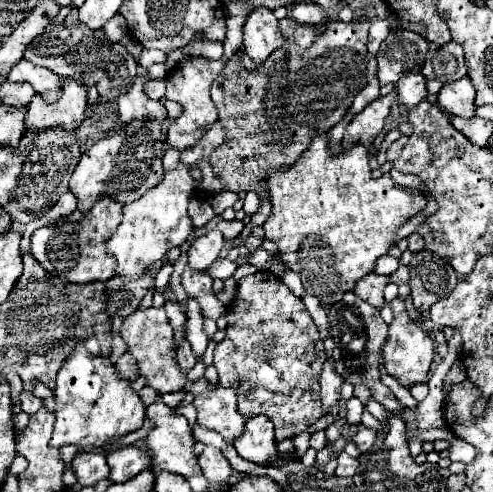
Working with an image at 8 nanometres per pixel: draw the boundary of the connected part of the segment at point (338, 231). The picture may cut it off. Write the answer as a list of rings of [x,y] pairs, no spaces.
[[[327,132],[315,136],[309,148],[291,164],[287,170],[275,170],[267,178],[273,212],[263,224],[265,236],[271,238],[281,258],[289,264],[289,270],[301,276],[305,292],[311,292],[321,300],[321,304],[335,304],[343,292],[353,290],[353,284],[365,274],[373,272],[375,260],[393,246],[395,230],[413,214],[425,208],[425,196],[419,192],[409,192],[403,186],[397,186],[389,174],[381,178],[371,176],[369,168],[369,150],[361,144],[351,148],[341,148],[341,152],[331,152]]]

